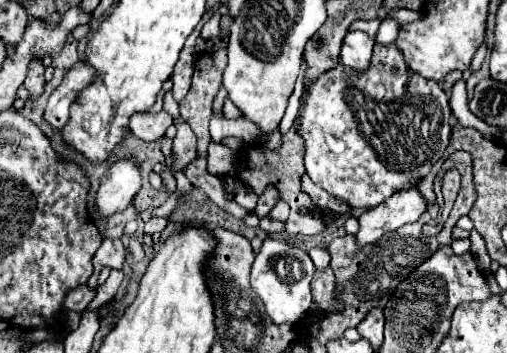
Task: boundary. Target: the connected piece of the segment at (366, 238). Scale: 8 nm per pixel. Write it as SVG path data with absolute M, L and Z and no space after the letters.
M418 185L412 189L402 189L384 201L384 205L376 205L376 209L368 209L358 217L360 229L356 233L358 245L374 243L384 233L396 231L406 223L418 221L418 217L426 211L426 199L418 191Z

